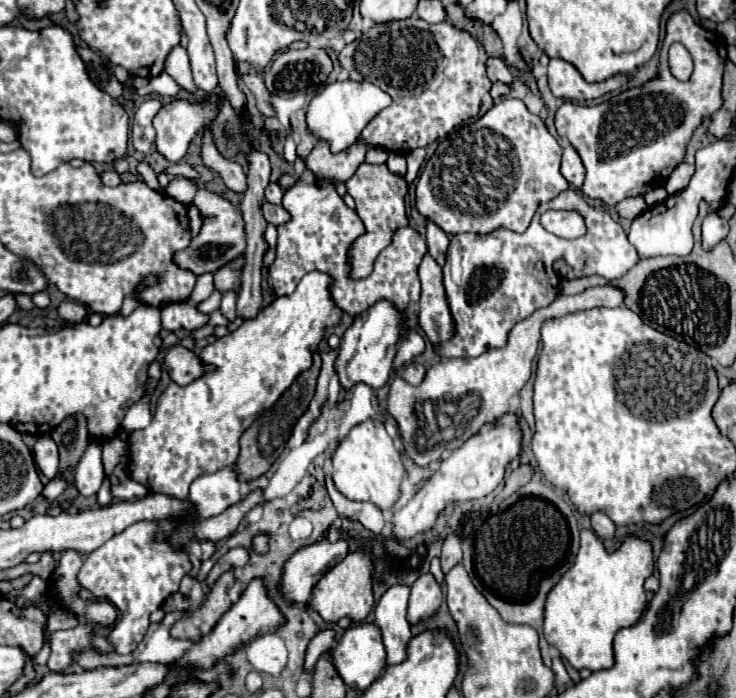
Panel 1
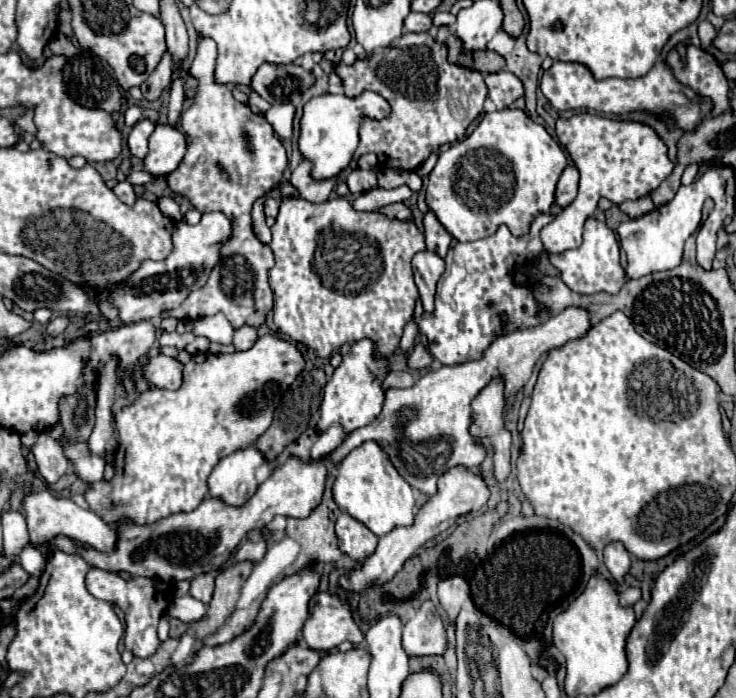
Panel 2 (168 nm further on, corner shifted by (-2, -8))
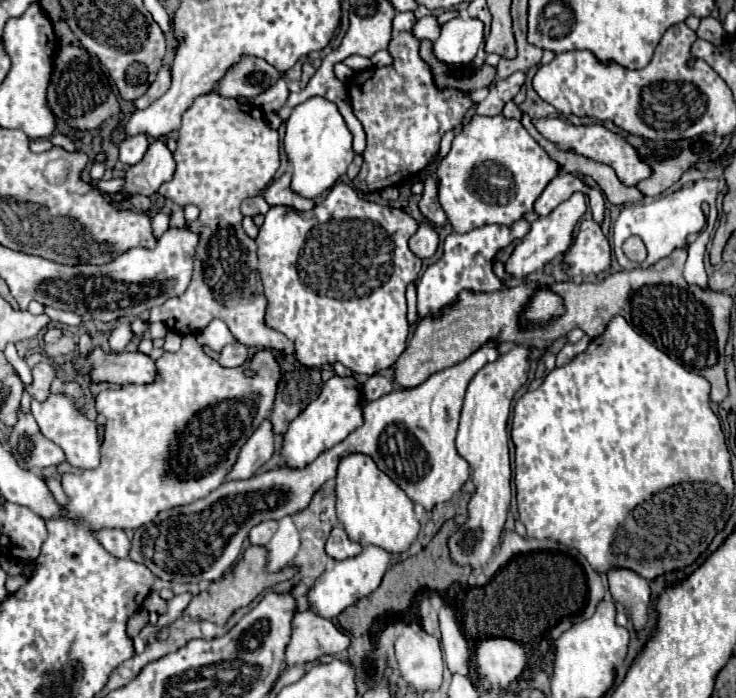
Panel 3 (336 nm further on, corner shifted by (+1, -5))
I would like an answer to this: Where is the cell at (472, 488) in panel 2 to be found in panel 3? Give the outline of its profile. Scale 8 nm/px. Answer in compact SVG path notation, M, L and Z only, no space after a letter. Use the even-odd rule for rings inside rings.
M366 546L358 556L342 560L342 562L336 562L334 568L324 570L316 578L314 586L308 590L308 606L310 606L310 610L316 612L318 616L334 620L342 610L346 610L348 606L352 606L354 602L358 602L360 598L368 596L370 592L374 592L380 586L382 576L386 574L390 562L392 562L392 554L388 554L386 550L376 548L376 546Z

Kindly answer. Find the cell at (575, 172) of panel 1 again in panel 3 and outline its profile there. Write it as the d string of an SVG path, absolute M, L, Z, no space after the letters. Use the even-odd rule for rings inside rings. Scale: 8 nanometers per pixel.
M560 172L560 174L544 188L544 192L538 196L538 200L536 200L536 204L534 204L534 212L536 212L538 216L548 216L560 202L568 200L574 192L582 192L582 190L580 190L582 186L584 186L584 184L582 184L576 176L572 176L570 172Z

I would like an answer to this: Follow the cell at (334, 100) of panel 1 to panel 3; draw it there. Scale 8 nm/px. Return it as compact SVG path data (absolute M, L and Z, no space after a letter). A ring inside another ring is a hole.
M320 96L308 98L292 110L286 122L284 150L288 162L292 164L290 188L304 198L318 198L326 190L330 190L338 182L338 178L346 174L348 164L356 156L352 150L352 134L346 128L346 122L342 120L336 104Z

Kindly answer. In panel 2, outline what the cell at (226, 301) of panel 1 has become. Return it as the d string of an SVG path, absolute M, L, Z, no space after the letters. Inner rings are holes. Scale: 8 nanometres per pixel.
M217 313L213 317L203 317L195 321L195 335L207 337L213 343L231 343L233 341L233 327L229 319L223 313Z

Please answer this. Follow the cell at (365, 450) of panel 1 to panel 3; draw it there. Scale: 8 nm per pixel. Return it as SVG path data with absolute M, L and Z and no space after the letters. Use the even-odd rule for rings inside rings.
M350 454L340 460L336 476L336 512L352 542L362 546L380 546L392 556L408 552L420 530L412 500L384 472L376 468L370 456L364 454Z

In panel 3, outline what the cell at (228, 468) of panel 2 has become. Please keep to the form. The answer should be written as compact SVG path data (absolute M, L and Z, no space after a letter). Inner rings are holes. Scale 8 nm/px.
M266 418L262 420L260 428L256 428L256 432L242 446L236 464L228 474L228 480L242 480L254 476L254 472L266 460L270 460L272 454L274 454L274 432L272 432L272 422Z

